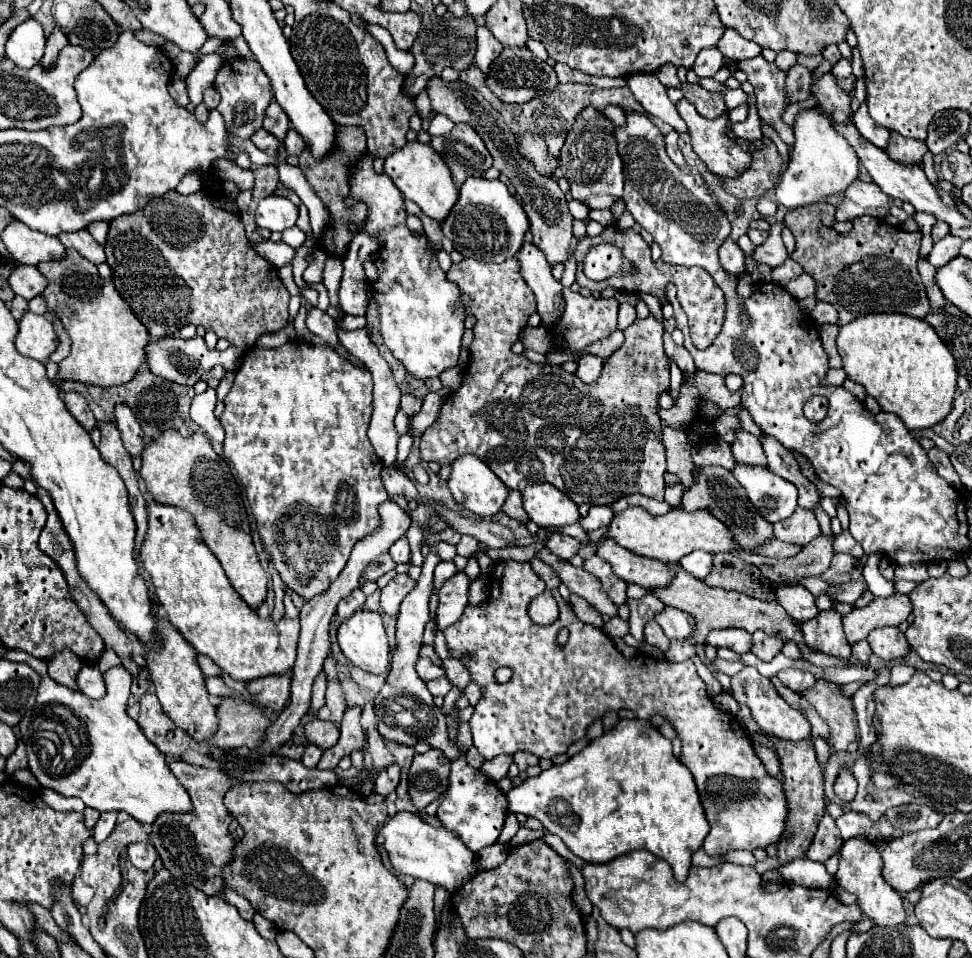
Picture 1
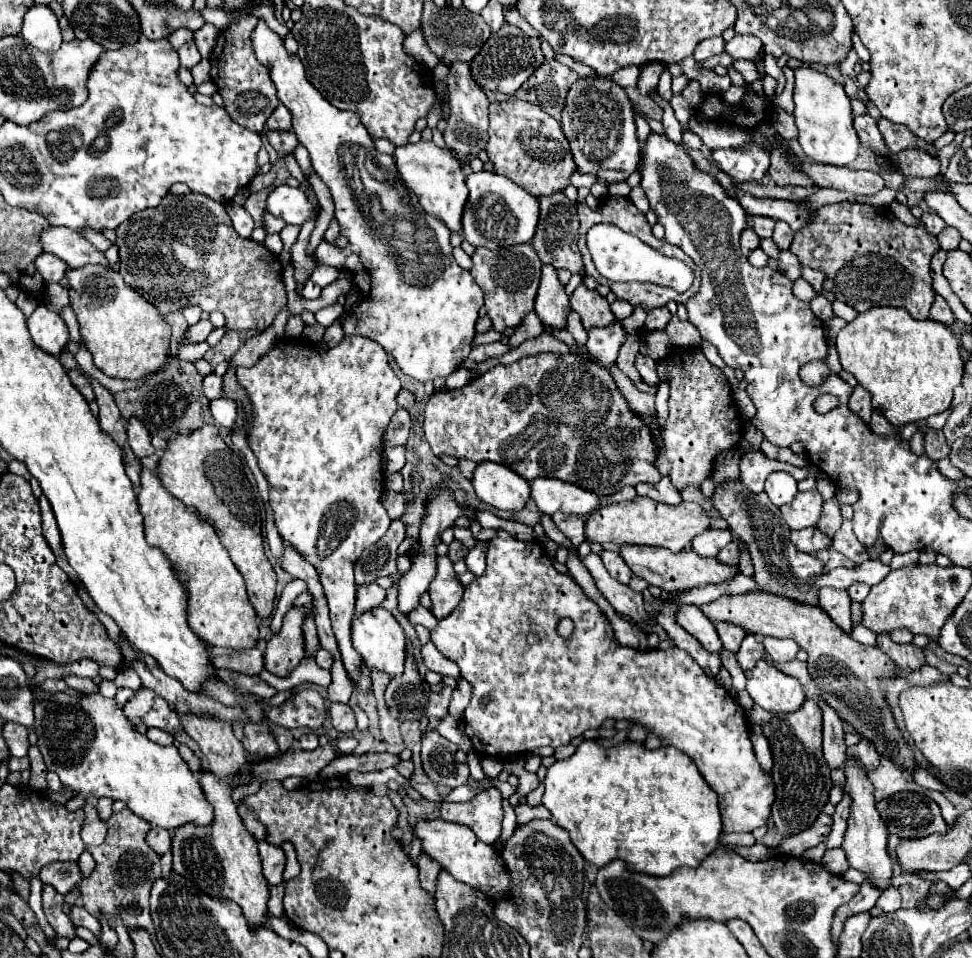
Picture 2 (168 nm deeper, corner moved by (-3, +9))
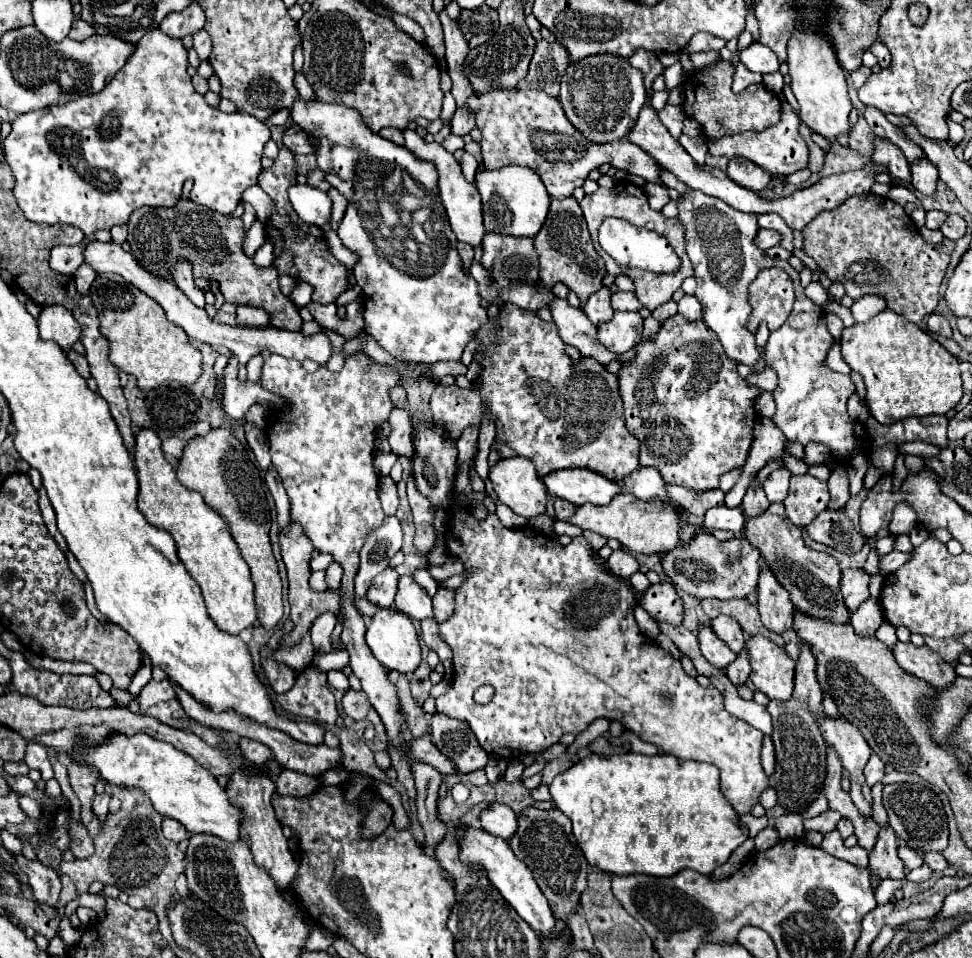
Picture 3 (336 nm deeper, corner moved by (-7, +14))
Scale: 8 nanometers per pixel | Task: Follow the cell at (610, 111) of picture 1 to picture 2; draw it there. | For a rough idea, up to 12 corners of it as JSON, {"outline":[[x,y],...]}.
{"outline":[[635,114],[637,137],[642,148],[651,133],[647,121]]}

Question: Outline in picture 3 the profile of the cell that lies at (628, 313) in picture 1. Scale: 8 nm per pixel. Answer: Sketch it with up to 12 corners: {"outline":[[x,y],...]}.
{"outline":[[615,292],[613,310],[641,310],[633,292]]}

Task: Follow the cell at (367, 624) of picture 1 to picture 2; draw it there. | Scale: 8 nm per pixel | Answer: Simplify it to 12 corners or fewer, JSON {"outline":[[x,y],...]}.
{"outline":[[387,609],[353,621],[353,647],[389,675],[403,673],[407,639]]}

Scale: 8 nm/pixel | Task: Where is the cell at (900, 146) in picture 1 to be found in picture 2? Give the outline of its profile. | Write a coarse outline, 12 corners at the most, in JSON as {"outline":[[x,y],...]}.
{"outline":[[919,149],[899,153],[905,177],[937,177],[939,159]]}

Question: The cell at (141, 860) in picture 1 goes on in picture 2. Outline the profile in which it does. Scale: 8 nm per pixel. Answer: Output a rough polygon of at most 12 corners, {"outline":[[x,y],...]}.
{"outline":[[153,827],[147,843],[159,853],[171,849],[171,833]]}

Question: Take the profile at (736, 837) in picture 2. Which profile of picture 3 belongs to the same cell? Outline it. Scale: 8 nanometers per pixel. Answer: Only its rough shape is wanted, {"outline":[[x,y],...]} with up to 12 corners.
{"outline":[[741,816],[741,824],[747,826],[749,838],[753,840],[763,828],[767,818]]}

